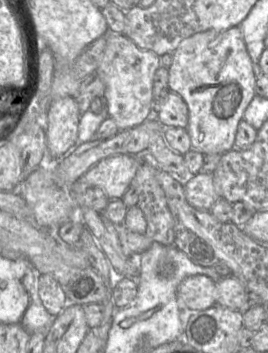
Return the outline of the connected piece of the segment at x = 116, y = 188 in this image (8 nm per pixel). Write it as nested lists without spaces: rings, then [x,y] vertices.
[[[116,154],[102,159],[74,183],[74,191],[98,187],[110,200],[121,198],[135,177],[140,159],[128,154]]]

